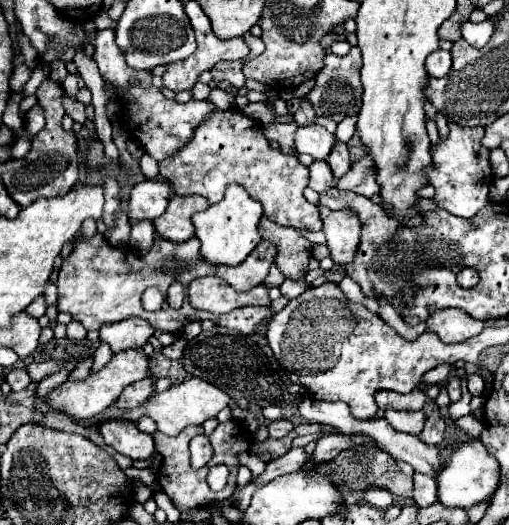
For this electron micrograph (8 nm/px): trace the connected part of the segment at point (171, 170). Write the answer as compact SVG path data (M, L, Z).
M238 109L214 111L214 117L206 117L198 129L194 129L192 141L182 147L174 157L158 163L160 177L168 179L176 195L202 195L210 203L218 203L230 183L242 185L250 197L262 203L270 221L288 225L300 231L320 231L320 215L316 205L308 203L302 191L308 185L308 167L304 167L296 155L284 155L272 149L262 135L262 127L238 113Z

